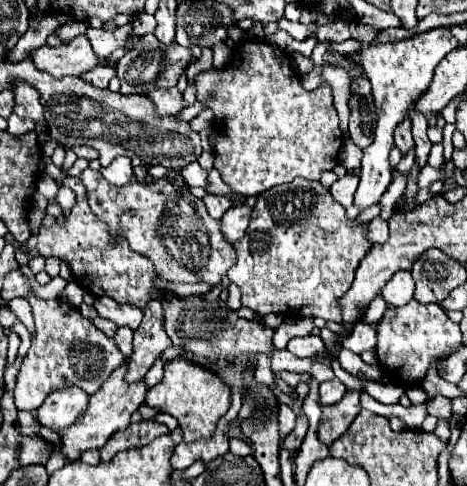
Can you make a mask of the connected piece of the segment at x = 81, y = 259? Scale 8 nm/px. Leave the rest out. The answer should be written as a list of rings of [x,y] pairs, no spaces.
[[[66,175],[62,179],[62,185],[76,191],[78,203],[72,207],[72,211],[64,219],[64,223],[54,223],[52,227],[40,227],[38,245],[36,245],[38,253],[44,257],[66,259],[70,263],[74,279],[84,289],[94,293],[96,297],[108,295],[108,297],[116,299],[118,303],[130,303],[130,305],[144,309],[148,299],[152,299],[150,289],[158,289],[154,285],[154,277],[156,277],[154,265],[144,255],[132,251],[124,239],[118,245],[114,245],[110,241],[108,225],[90,211],[86,199],[84,199],[84,185],[80,183],[78,177]]]

